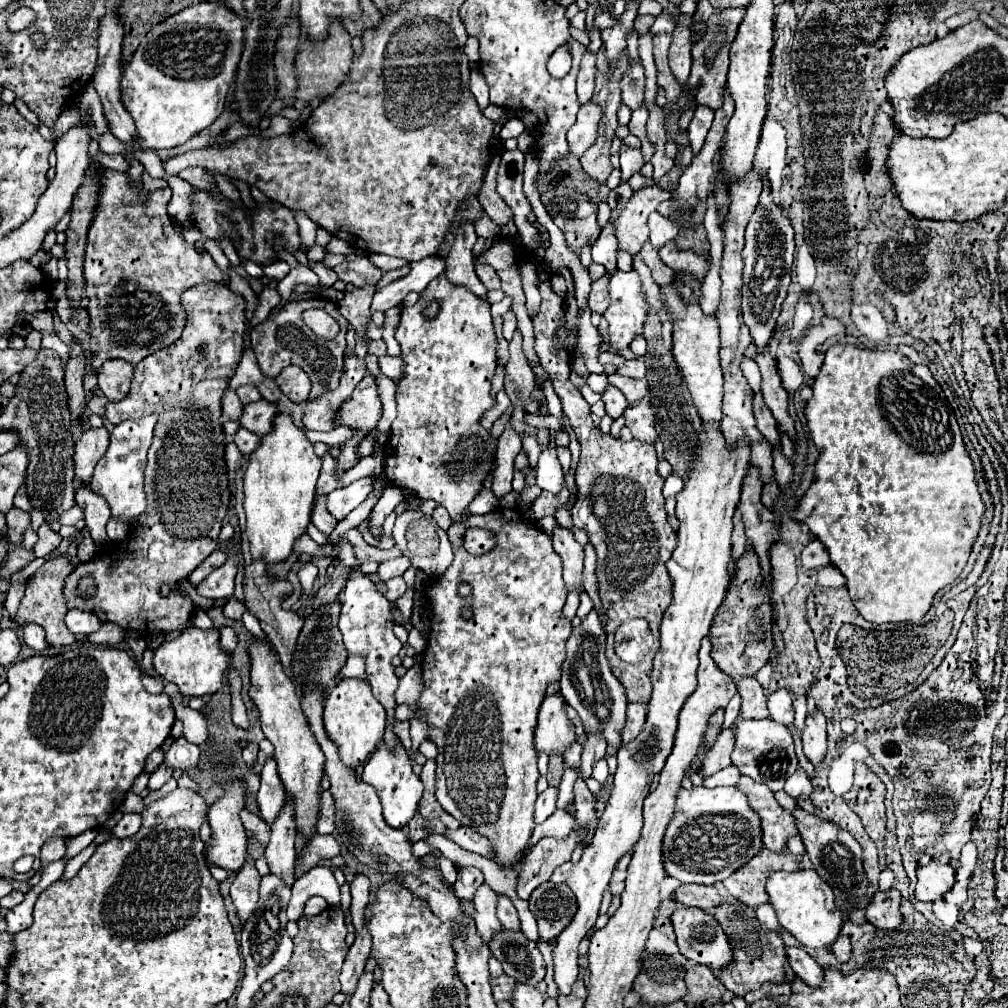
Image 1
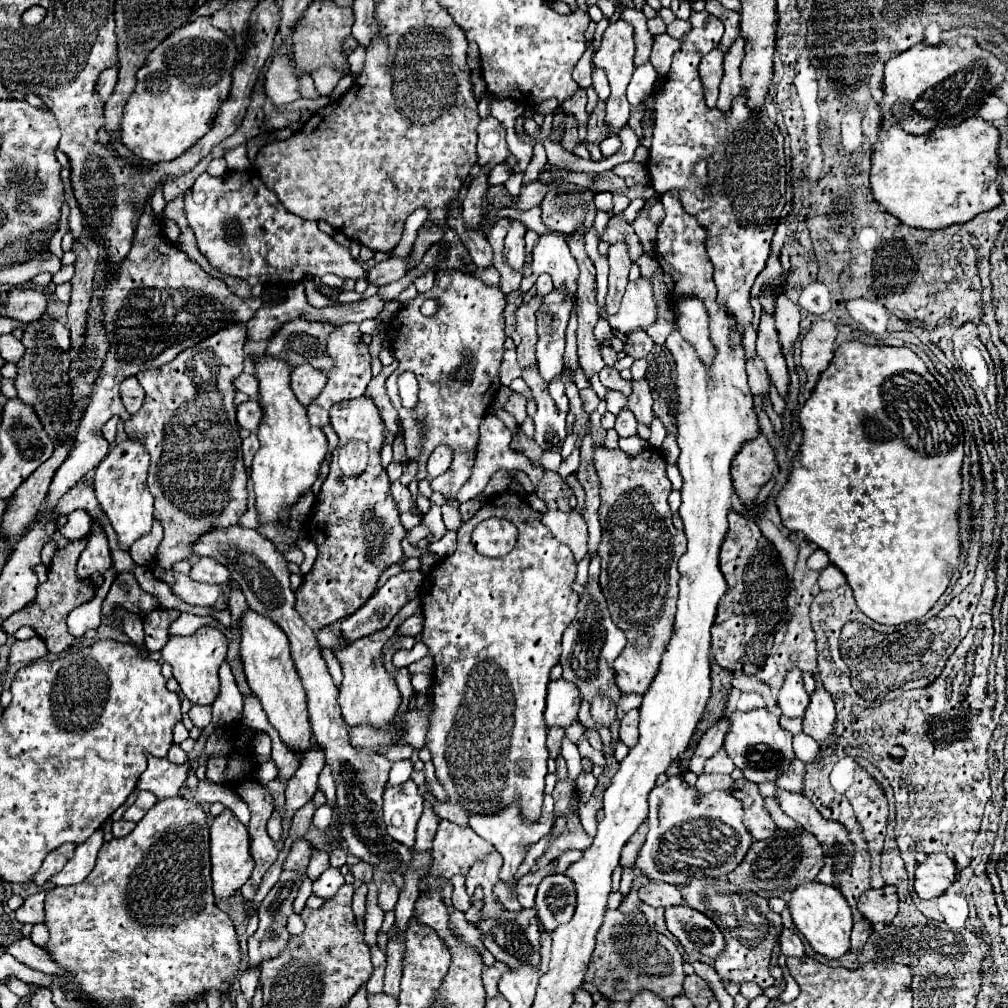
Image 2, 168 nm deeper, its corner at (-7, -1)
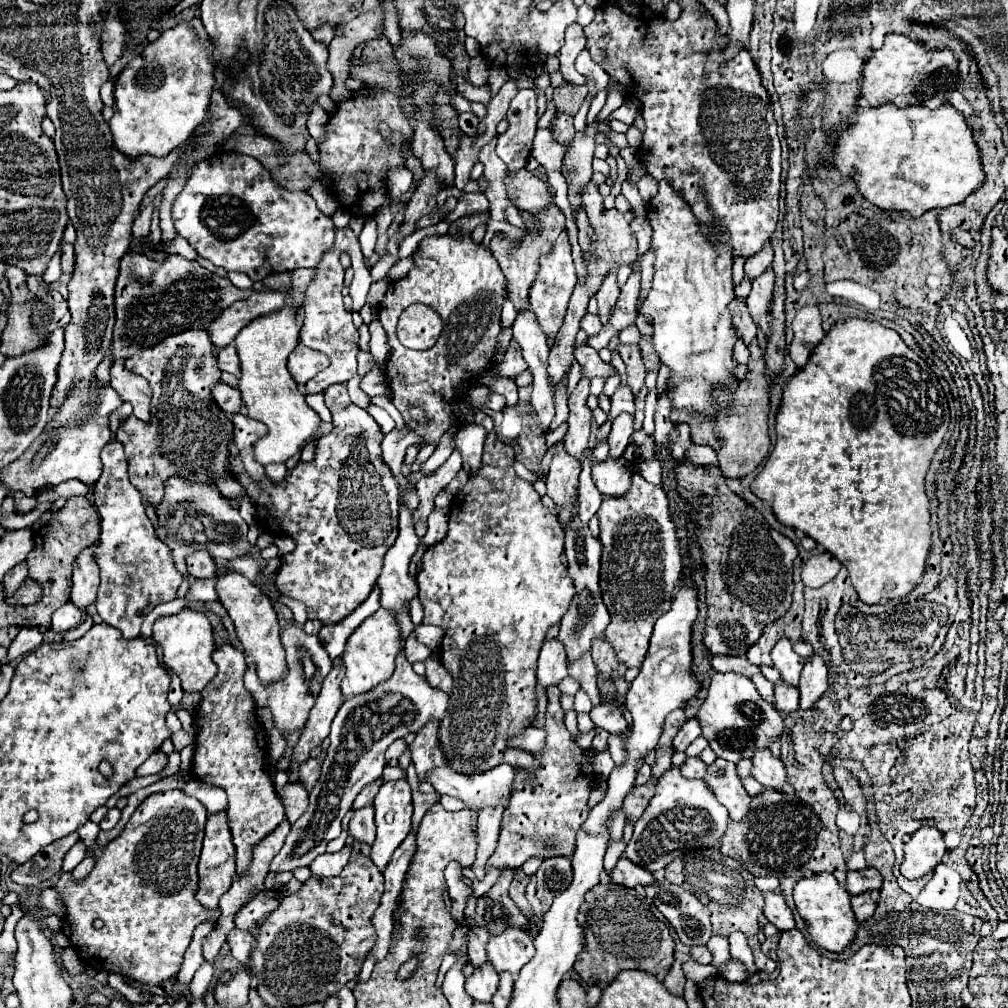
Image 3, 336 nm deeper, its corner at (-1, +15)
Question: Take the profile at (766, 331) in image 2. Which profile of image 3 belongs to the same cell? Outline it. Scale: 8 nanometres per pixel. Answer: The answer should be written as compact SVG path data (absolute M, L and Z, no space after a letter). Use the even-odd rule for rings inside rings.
M767 268L761 276L753 278L751 284L751 294L747 296L747 306L753 316L753 322L761 326L767 334L767 316L769 316L769 302L771 302L771 292L773 292L773 270Z

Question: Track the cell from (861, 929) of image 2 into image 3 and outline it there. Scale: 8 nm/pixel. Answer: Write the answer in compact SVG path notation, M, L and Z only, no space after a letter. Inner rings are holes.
M863 892L863 894L857 894L857 896L851 898L851 906L853 906L853 912L855 912L857 920L865 922L869 916L873 916L877 904L871 898L871 892Z

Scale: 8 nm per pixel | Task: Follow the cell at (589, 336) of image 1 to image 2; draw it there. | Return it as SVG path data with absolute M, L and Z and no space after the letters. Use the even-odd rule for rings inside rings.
M606 365L605 368L599 372L599 378L601 378L601 382L603 382L605 388L619 390L619 392L623 392L625 396L629 396L629 394L633 392L633 382L621 378L621 374L617 372L615 368L611 368L611 366Z

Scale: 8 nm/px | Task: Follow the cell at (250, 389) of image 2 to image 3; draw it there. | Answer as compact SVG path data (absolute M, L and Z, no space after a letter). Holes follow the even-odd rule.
M229 344L225 348L219 350L217 354L217 366L221 372L229 372L229 374L235 374L239 376L239 358L237 358L237 352L235 352L235 346Z

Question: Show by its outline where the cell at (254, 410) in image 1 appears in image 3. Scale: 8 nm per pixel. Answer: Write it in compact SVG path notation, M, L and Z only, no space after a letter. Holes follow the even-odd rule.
M217 382L211 388L211 398L223 412L239 412L241 410L241 394L237 392L237 388L231 388L223 382Z

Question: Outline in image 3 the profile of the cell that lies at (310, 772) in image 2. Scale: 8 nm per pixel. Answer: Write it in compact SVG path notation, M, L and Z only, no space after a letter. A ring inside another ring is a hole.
M339 662L337 666L333 666L333 670L323 680L323 688L315 700L315 706L309 714L309 720L299 738L299 744L293 748L293 762L309 760L311 748L319 746L329 736L331 722L333 722L339 706L345 700L341 694L343 676L345 676L345 666L343 666L343 662Z

